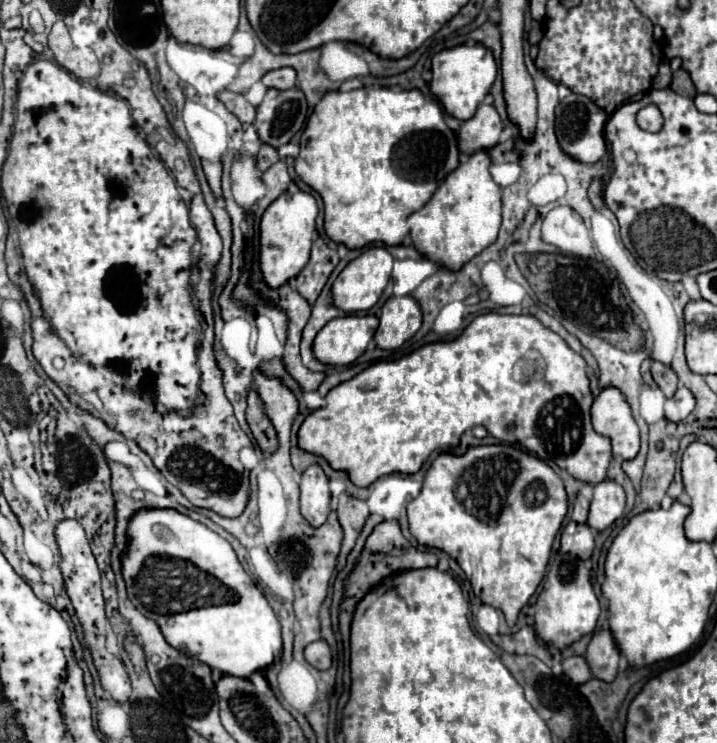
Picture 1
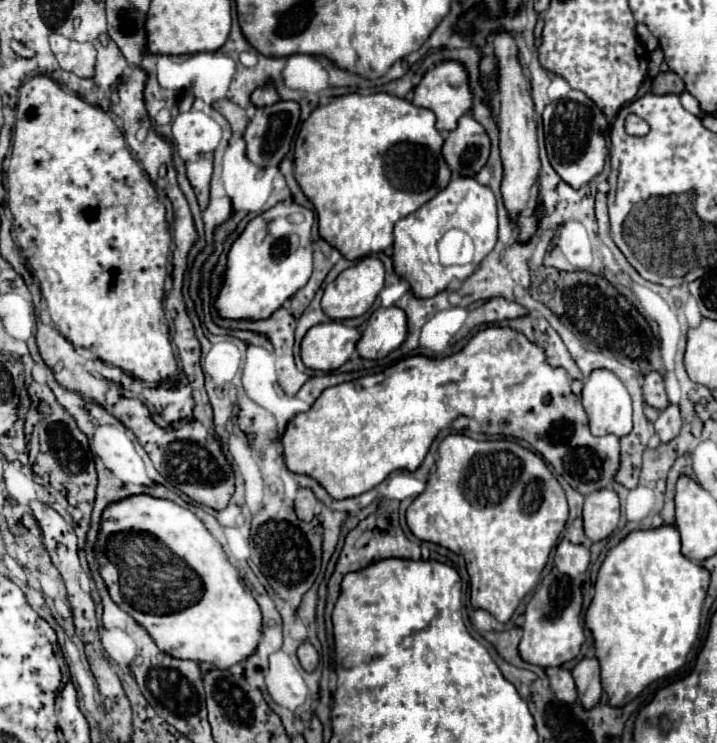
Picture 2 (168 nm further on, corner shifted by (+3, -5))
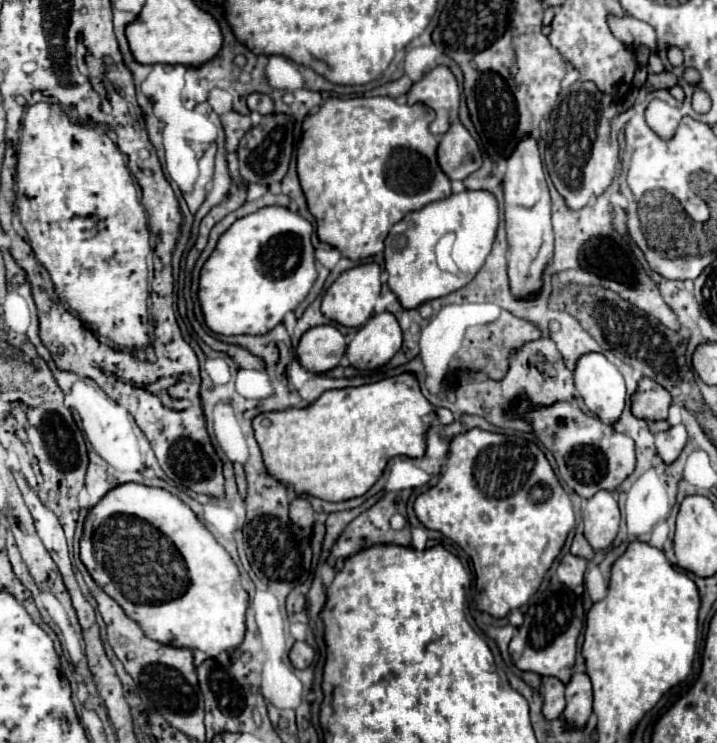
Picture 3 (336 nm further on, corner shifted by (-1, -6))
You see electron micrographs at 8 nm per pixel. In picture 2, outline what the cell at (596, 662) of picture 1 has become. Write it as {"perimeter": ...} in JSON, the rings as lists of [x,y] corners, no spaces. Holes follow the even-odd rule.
{"perimeter":[[[582,659],[572,669],[576,687],[578,687],[578,699],[584,705],[584,709],[592,709],[600,697],[602,697],[602,679],[600,679],[600,663],[598,659]]]}

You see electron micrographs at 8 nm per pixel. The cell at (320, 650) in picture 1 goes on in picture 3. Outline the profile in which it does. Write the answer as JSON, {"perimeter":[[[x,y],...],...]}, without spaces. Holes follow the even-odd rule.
{"perimeter":[[[294,642],[288,658],[290,658],[290,662],[292,662],[294,668],[302,670],[302,668],[308,668],[310,662],[314,660],[314,650],[306,642]]]}

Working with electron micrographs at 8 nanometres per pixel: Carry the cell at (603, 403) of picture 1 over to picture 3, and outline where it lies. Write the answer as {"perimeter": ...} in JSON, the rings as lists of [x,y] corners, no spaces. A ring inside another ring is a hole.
{"perimeter":[[[600,352],[582,354],[576,362],[576,368],[574,368],[574,384],[576,384],[578,394],[586,402],[588,410],[592,410],[602,422],[612,426],[620,418],[620,412],[626,406],[628,394],[626,394],[622,374],[618,372],[618,368],[604,354],[600,354]]]}

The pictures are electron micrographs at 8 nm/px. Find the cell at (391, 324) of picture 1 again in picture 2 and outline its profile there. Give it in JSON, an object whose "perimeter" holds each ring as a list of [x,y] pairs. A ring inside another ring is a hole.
{"perimeter":[[[378,307],[362,331],[358,353],[364,359],[384,359],[408,337],[408,319],[400,307]]]}

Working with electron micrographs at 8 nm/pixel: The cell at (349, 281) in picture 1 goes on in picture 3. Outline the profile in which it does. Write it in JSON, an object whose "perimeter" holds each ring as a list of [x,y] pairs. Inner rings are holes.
{"perimeter":[[[370,262],[370,264],[360,264],[360,266],[354,266],[346,272],[342,272],[338,276],[338,280],[326,290],[324,298],[322,298],[322,314],[328,318],[328,320],[334,320],[342,326],[348,326],[348,328],[358,328],[358,326],[364,326],[372,312],[374,312],[374,304],[380,296],[380,266]]]}

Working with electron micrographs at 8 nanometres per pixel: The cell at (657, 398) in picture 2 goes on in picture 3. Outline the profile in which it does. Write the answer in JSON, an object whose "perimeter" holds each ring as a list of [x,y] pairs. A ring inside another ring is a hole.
{"perimeter":[[[642,378],[636,392],[630,396],[630,410],[642,420],[666,420],[670,402],[672,398],[662,386],[650,378]]]}

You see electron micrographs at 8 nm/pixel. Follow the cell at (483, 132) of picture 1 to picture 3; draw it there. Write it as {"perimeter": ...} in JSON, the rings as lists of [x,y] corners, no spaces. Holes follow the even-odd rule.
{"perimeter":[[[454,122],[440,138],[436,156],[442,172],[450,180],[464,180],[468,174],[482,166],[478,144],[460,122]]]}

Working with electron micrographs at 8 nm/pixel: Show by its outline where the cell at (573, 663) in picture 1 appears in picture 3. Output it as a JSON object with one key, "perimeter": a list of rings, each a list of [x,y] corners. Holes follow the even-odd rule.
{"perimeter":[[[542,678],[544,690],[544,706],[542,706],[542,714],[546,720],[556,720],[562,716],[562,710],[566,708],[566,700],[564,700],[564,684],[558,678]]]}

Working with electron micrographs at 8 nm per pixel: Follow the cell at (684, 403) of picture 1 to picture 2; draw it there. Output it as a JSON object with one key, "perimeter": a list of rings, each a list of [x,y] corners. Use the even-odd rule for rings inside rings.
{"perimeter":[[[668,405],[664,411],[660,411],[656,423],[656,433],[662,439],[662,443],[674,439],[682,427],[682,417],[680,417],[680,407],[678,405]]]}

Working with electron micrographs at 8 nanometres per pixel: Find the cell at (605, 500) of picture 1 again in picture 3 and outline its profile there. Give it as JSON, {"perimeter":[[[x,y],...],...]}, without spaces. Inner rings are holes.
{"perimeter":[[[606,490],[596,492],[582,510],[584,520],[584,536],[594,546],[594,550],[608,548],[616,534],[620,524],[620,510],[614,496]]]}

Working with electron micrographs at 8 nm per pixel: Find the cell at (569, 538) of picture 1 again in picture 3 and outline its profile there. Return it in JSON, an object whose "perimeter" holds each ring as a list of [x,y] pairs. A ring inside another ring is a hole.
{"perimeter":[[[564,554],[560,564],[558,564],[556,576],[558,576],[558,580],[562,584],[566,584],[570,590],[574,590],[574,588],[582,586],[586,566],[588,566],[588,562],[584,558],[578,558],[578,556],[572,556],[572,554]]]}

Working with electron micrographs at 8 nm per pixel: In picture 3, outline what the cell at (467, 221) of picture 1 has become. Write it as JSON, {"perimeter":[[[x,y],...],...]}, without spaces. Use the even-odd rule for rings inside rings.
{"perimeter":[[[464,190],[460,194],[452,194],[444,200],[414,210],[396,222],[384,240],[384,262],[388,272],[388,288],[396,294],[402,308],[418,308],[424,302],[448,296],[450,292],[466,286],[490,254],[496,226],[498,204],[496,198],[484,190]],[[449,233],[455,234],[452,258],[448,258],[452,264],[454,261],[455,266],[450,266],[450,272],[441,270],[434,256],[436,242]]]}

